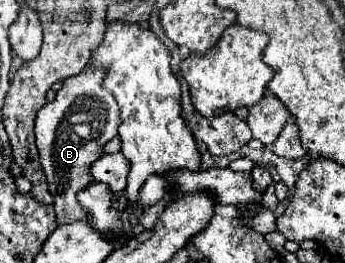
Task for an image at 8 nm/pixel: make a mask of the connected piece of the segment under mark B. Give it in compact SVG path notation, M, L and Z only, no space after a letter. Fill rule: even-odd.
M84 69L80 75L66 79L64 87L56 93L54 103L46 103L36 117L36 147L54 197L54 211L60 225L86 219L86 213L76 201L76 193L94 181L88 171L90 163L100 157L102 145L118 135L118 131L102 131L108 127L114 129L120 123L118 105L112 93L102 89L102 77L104 69Z

